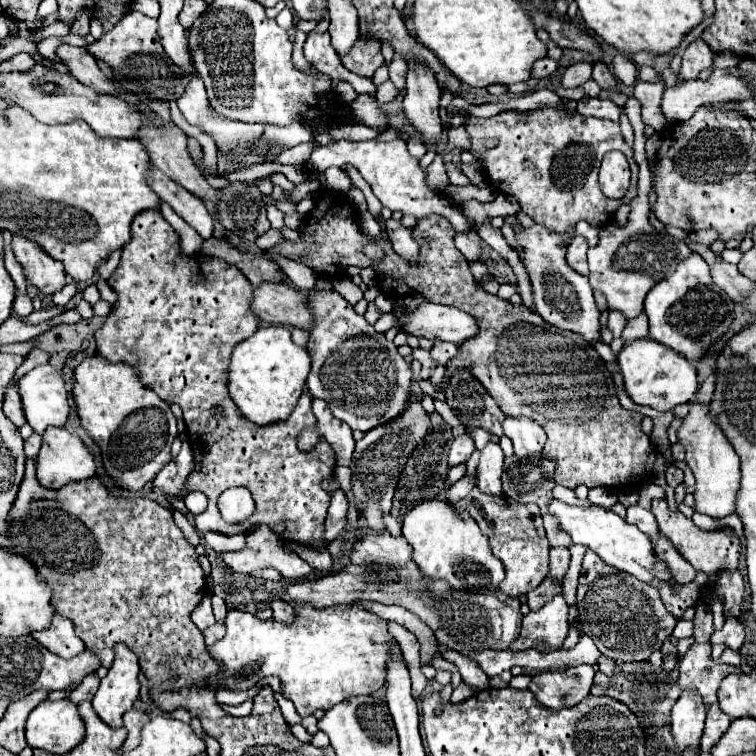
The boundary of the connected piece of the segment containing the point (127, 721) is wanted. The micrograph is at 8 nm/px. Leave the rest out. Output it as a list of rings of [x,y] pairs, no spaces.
[[[132,708],[132,710],[128,710],[124,714],[124,728],[128,730],[128,736],[126,736],[124,744],[118,748],[118,754],[128,752],[128,750],[132,750],[132,748],[138,746],[138,742],[140,742],[140,730],[142,730],[142,726],[148,720],[150,720],[150,716],[146,712],[138,710],[138,708]]]

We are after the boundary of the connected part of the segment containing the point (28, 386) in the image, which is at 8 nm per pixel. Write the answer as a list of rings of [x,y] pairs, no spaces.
[[[36,366],[18,382],[24,414],[36,434],[44,434],[48,426],[64,426],[70,404],[60,372],[50,366]]]

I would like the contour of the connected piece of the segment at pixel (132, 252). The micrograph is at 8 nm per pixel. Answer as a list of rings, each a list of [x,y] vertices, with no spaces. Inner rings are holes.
[[[144,212],[134,218],[132,224],[132,240],[122,248],[122,258],[116,272],[108,278],[110,288],[118,294],[118,300],[112,304],[110,314],[104,324],[94,332],[98,354],[110,362],[126,362],[136,366],[144,386],[152,388],[164,402],[178,404],[186,422],[186,436],[194,450],[194,470],[188,474],[184,482],[184,492],[200,490],[208,498],[208,508],[194,516],[194,526],[202,532],[220,532],[226,536],[234,536],[238,532],[250,532],[260,524],[272,528],[282,540],[306,544],[308,548],[322,550],[324,548],[324,518],[330,504],[330,494],[324,490],[322,482],[334,476],[336,458],[334,450],[326,440],[318,440],[312,450],[298,448],[298,436],[306,428],[316,426],[316,416],[312,414],[310,402],[312,398],[304,392],[294,412],[280,422],[274,424],[254,424],[242,416],[238,406],[226,394],[226,366],[232,354],[232,348],[244,338],[252,336],[260,320],[250,314],[250,294],[252,284],[246,276],[234,268],[226,266],[226,262],[194,256],[182,256],[178,236],[172,226],[162,218],[160,212]],[[230,486],[244,486],[252,492],[256,502],[256,512],[248,518],[246,524],[226,524],[216,512],[216,498],[222,490]]]

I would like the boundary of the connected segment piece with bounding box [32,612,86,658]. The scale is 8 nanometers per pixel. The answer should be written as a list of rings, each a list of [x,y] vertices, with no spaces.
[[[54,614],[50,626],[46,630],[32,634],[42,646],[46,646],[50,652],[62,656],[62,658],[74,658],[86,650],[86,646],[80,642],[80,638],[74,634],[74,622],[62,614]]]

